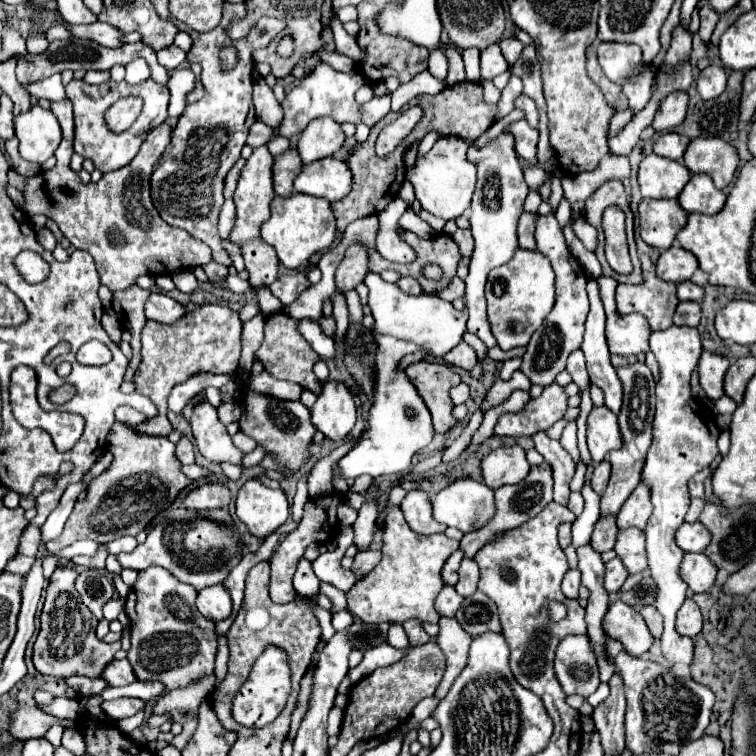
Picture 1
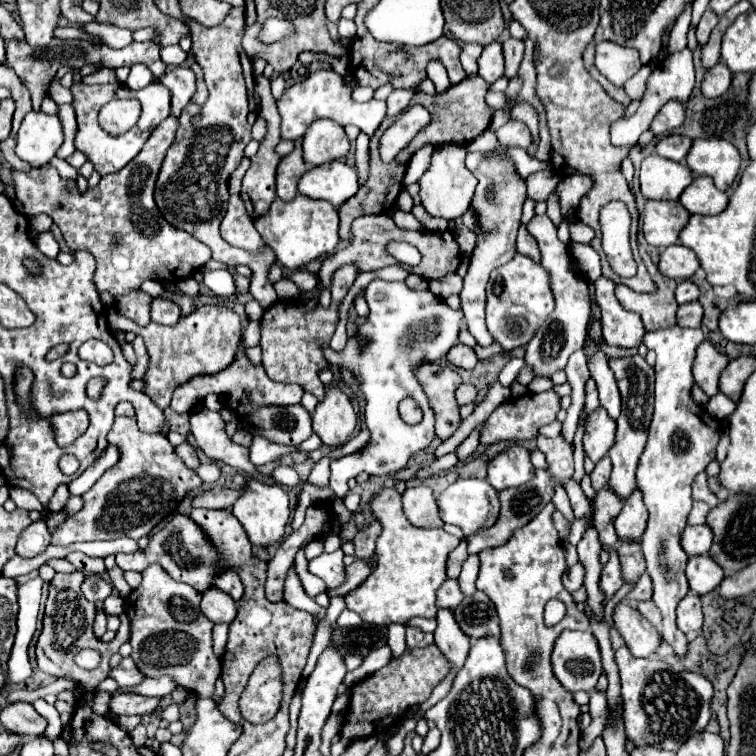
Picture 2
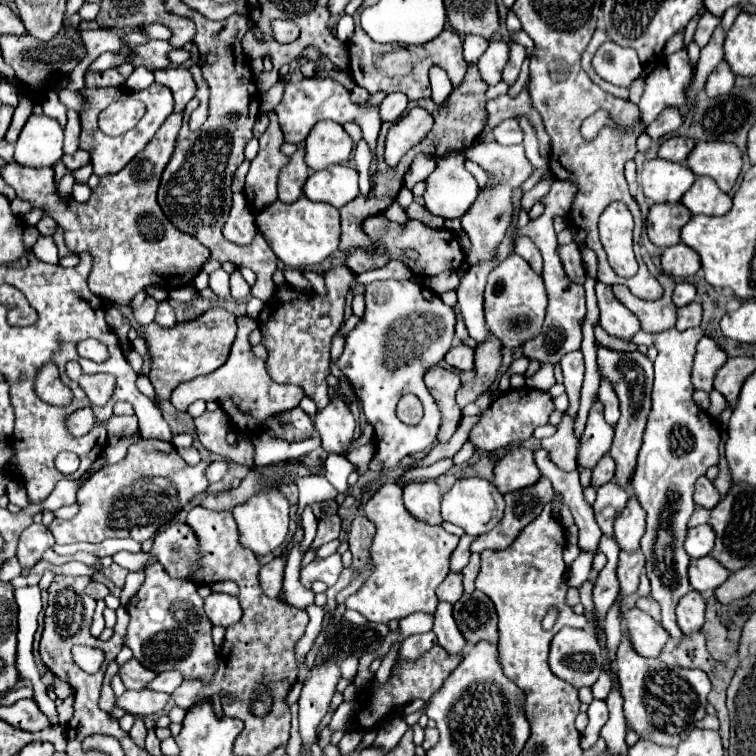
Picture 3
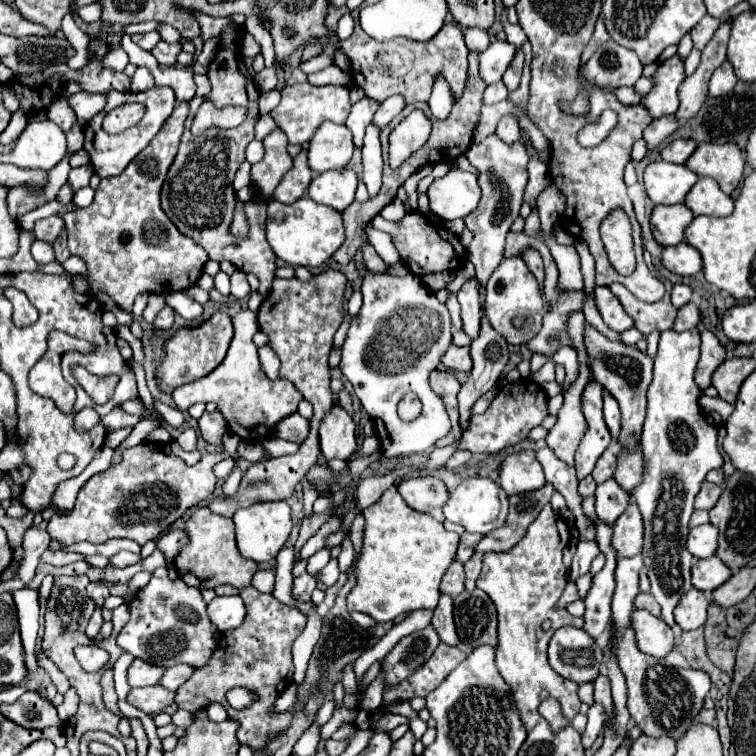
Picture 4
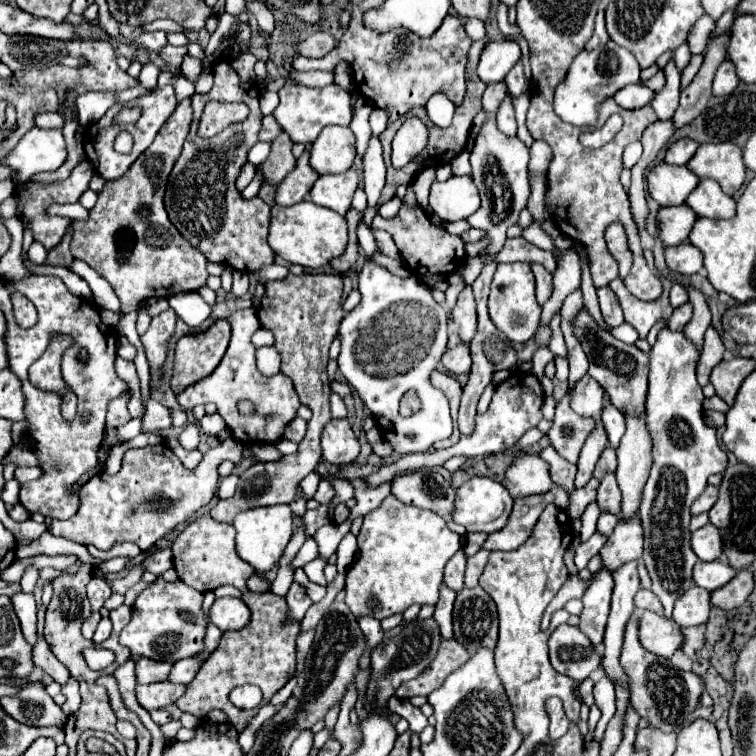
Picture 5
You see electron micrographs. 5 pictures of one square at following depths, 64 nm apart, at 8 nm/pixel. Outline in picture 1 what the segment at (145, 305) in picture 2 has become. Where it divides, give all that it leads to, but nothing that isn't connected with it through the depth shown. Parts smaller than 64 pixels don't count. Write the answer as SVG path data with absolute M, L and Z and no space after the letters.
M132 286L132 288L126 288L126 290L120 290L120 292L114 292L114 300L112 300L112 308L114 312L118 314L118 320L120 324L128 324L130 328L130 334L132 334L132 340L130 340L130 346L132 346L132 360L128 362L128 370L124 374L124 378L132 378L136 374L136 368L138 368L138 362L140 362L141 351L141 339L140 334L142 326L146 324L146 316L144 316L144 302L148 300L150 296L150 290L142 290L138 286Z

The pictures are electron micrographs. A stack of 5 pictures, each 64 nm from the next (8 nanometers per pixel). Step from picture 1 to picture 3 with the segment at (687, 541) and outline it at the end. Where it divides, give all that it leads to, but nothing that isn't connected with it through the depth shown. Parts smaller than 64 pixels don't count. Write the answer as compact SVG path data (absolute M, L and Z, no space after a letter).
M702 524L696 528L688 528L684 550L692 558L702 558L708 556L710 550L714 548L714 530L710 524Z

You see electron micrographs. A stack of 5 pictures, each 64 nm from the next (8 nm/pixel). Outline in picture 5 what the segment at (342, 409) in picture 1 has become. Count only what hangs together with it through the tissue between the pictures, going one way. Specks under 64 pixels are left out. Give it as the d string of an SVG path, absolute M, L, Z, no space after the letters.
M332 418L322 432L324 460L336 466L352 464L360 452L360 442L352 432L348 418Z

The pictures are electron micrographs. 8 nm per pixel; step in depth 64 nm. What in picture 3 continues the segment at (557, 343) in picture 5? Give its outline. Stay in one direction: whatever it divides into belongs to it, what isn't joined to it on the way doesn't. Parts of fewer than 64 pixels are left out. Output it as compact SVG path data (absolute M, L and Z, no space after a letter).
M580 350L568 354L562 358L564 362L560 364L562 372L564 372L564 386L566 386L566 394L570 398L570 406L568 406L568 416L576 416L578 414L578 406L580 406L580 388L582 388L582 380L584 380L584 356Z

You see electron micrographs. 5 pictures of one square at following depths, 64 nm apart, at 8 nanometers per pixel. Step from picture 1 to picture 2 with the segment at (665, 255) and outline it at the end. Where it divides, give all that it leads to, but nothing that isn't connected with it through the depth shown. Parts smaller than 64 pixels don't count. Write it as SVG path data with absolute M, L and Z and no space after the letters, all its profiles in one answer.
M674 244L662 250L660 254L660 262L658 262L658 270L662 276L674 278L674 280L686 280L690 278L696 270L700 268L696 254L682 246L682 244Z

